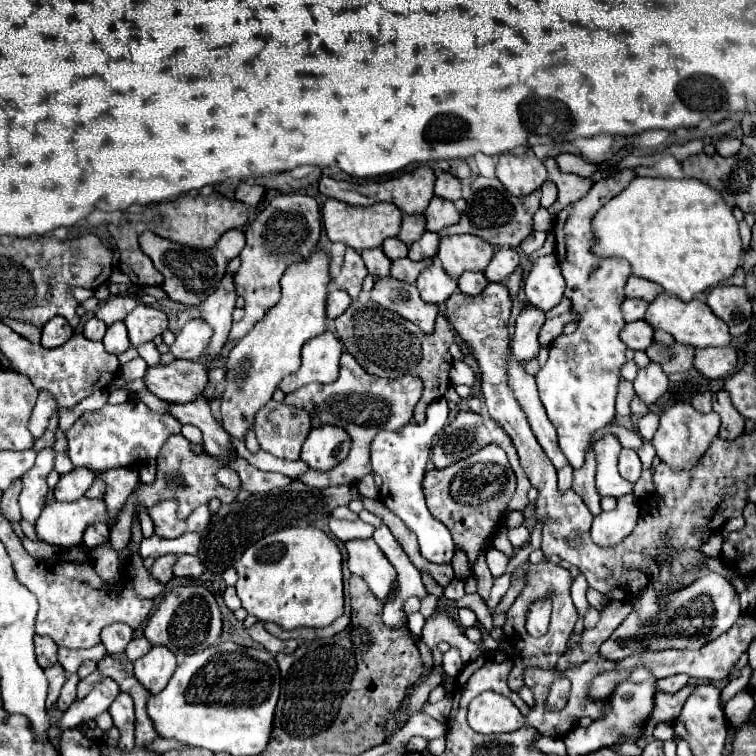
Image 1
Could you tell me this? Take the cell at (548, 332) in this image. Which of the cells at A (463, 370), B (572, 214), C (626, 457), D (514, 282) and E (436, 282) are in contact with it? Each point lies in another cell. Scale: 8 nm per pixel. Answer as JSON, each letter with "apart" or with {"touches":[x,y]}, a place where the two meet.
{"A":"apart","B":{"touches":[576,313]},"C":"apart","D":"apart","E":"apart"}

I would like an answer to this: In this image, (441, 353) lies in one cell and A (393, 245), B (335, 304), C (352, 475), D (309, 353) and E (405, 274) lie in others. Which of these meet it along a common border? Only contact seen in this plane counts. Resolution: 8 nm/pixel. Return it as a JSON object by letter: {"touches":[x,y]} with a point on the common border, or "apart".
{"A":"apart","B":{"touches":[343,311]},"C":{"touches":[390,377]},"D":{"touches":[338,339]},"E":"apart"}

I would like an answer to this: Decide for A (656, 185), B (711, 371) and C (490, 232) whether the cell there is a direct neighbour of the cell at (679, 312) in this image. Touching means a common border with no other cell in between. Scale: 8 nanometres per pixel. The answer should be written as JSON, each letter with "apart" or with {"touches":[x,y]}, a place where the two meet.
{"A":{"touches":[678,297]},"B":{"touches":[713,346]},"C":"apart"}

